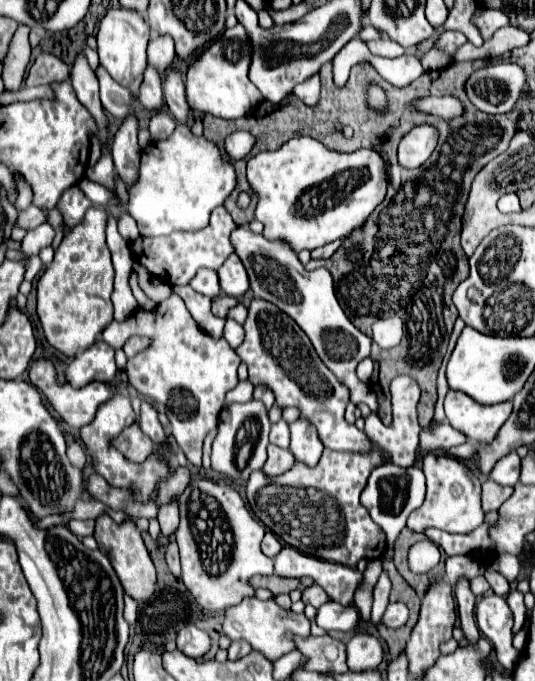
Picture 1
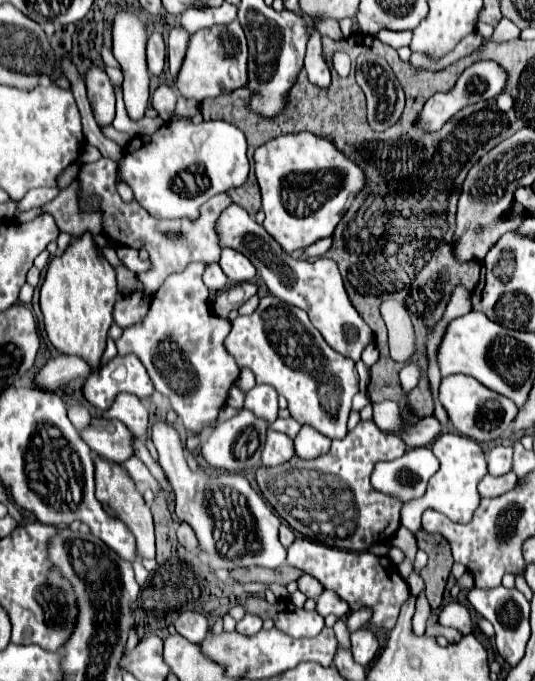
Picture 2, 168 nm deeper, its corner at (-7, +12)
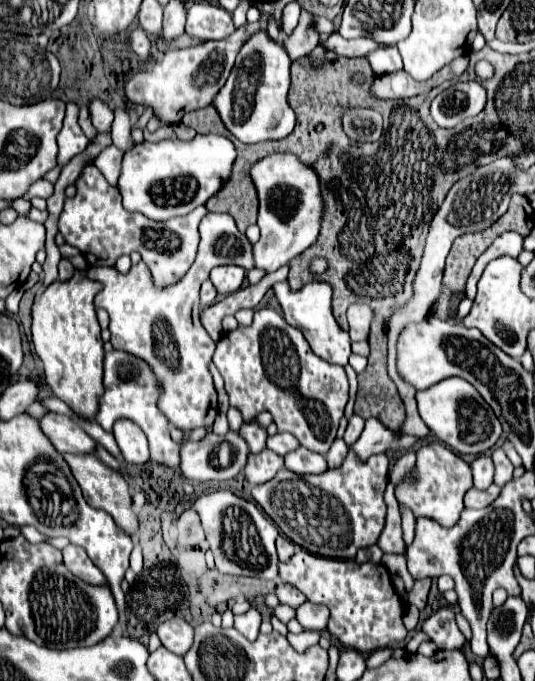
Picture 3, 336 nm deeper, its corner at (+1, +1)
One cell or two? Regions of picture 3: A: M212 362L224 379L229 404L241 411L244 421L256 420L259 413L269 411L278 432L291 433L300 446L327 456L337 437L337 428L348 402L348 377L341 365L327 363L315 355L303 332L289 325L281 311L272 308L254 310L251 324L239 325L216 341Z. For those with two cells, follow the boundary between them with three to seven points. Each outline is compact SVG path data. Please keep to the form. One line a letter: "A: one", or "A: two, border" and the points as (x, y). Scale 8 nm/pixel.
A: one

